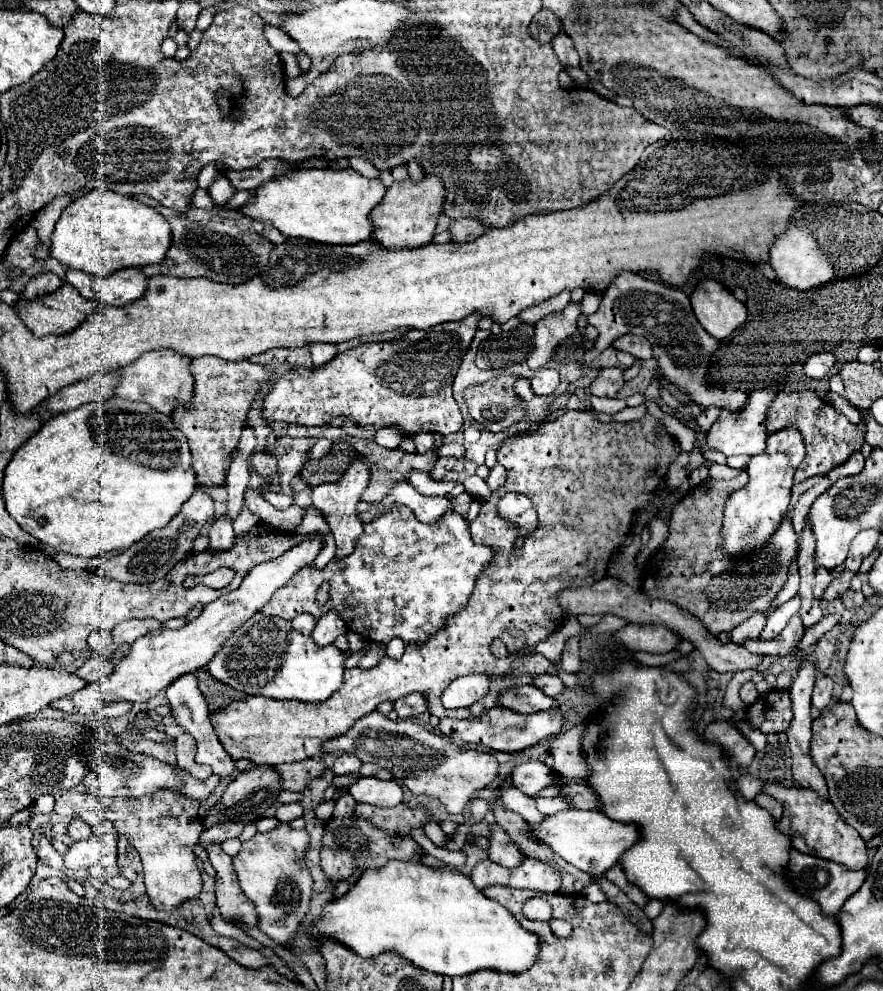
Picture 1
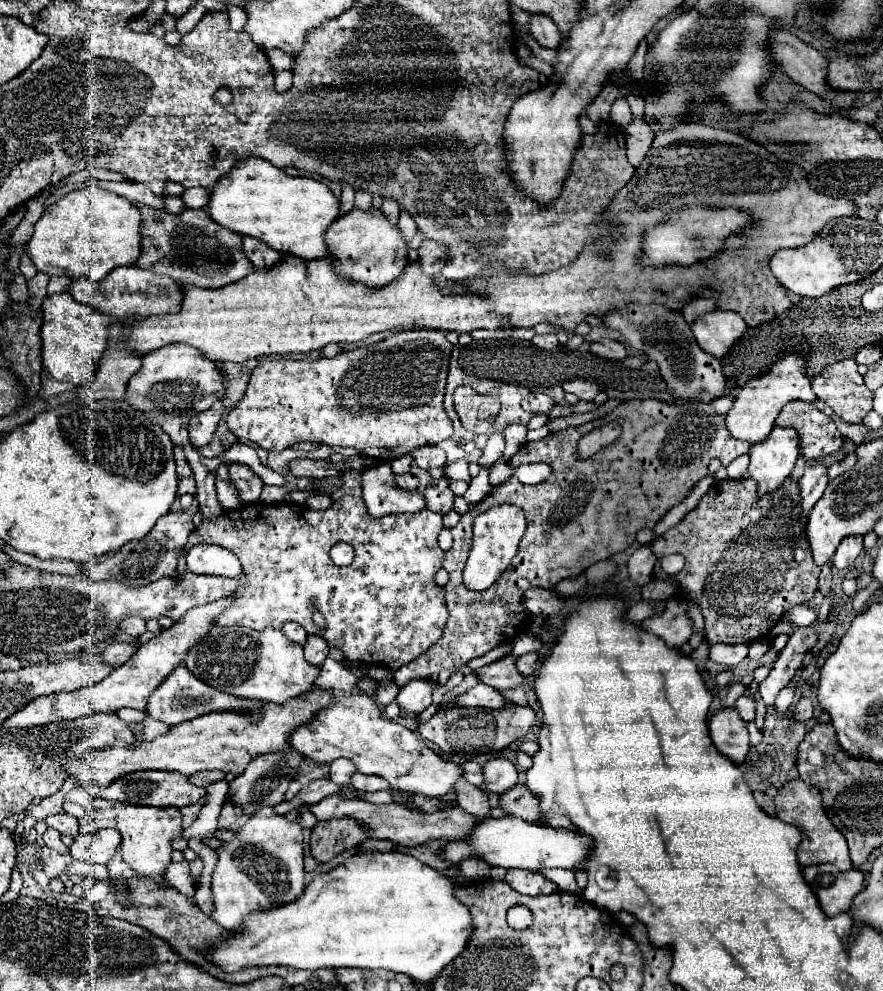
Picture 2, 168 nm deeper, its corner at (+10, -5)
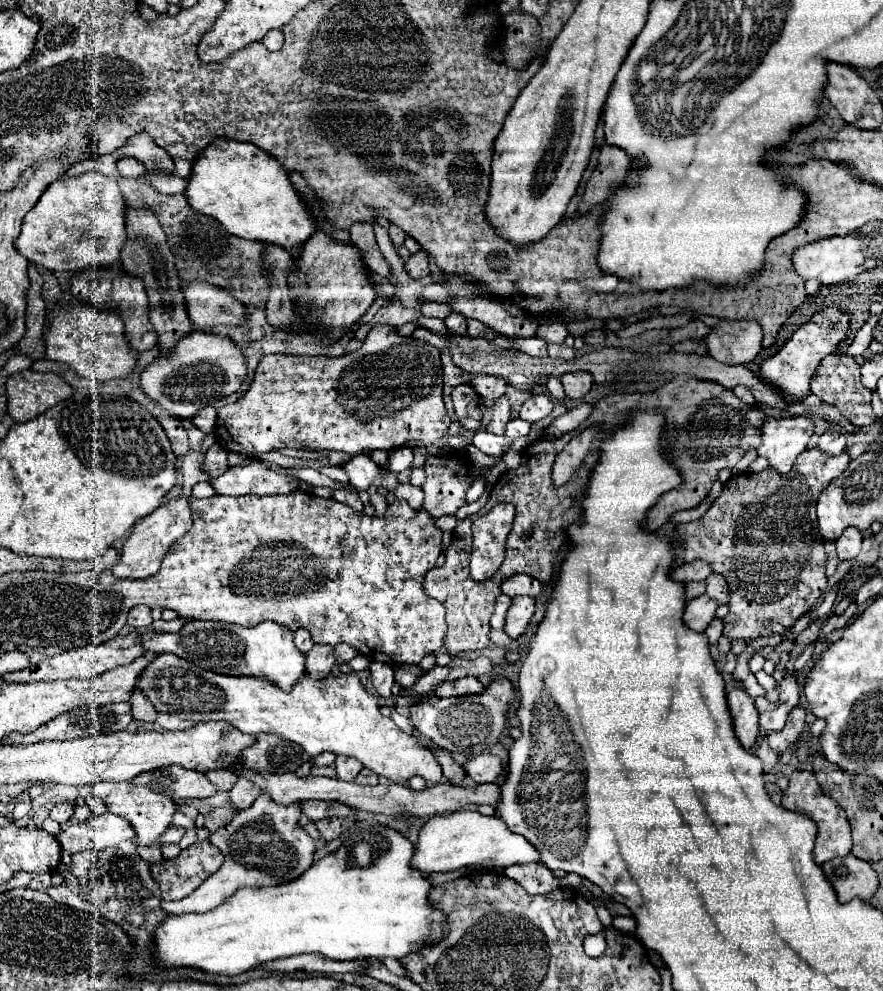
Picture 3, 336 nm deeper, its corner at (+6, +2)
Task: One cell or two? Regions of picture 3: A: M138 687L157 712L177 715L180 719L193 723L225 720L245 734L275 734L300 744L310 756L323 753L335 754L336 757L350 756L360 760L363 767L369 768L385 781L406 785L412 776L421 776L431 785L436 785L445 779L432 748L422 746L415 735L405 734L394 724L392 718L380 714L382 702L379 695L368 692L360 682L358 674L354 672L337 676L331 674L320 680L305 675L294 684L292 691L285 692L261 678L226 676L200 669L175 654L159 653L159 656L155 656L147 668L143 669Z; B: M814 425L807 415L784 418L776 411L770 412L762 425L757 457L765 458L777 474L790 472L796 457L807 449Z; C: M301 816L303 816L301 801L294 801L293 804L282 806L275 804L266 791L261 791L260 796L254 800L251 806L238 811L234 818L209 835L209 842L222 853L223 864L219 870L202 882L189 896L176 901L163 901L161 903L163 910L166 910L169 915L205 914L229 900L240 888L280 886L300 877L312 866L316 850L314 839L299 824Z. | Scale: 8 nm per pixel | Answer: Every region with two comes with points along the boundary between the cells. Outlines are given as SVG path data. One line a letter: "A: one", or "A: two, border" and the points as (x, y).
A: one
B: one
C: one

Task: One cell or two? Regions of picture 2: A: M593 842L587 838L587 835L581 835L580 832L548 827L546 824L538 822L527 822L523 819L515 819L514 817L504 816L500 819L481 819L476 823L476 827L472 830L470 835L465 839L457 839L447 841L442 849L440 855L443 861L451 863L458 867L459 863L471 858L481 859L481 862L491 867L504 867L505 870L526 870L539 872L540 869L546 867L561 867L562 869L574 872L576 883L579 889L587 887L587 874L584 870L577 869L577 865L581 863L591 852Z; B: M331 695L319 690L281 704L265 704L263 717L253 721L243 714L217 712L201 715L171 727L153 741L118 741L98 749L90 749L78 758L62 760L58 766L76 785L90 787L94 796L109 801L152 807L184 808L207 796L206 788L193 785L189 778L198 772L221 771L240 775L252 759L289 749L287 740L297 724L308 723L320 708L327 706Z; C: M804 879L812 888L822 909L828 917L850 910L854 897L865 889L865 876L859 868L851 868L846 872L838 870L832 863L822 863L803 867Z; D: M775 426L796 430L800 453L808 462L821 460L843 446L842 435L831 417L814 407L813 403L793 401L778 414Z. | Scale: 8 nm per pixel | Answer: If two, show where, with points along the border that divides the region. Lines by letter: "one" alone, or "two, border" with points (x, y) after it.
A: one
B: two, border (188, 778), (176, 770), (137, 770), (118, 778), (106, 786), (92, 786)
C: one
D: one

